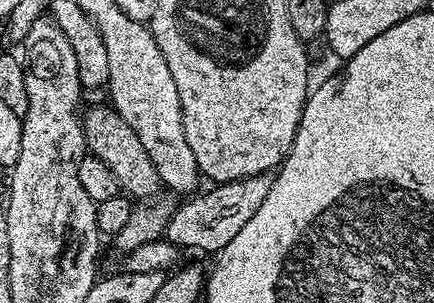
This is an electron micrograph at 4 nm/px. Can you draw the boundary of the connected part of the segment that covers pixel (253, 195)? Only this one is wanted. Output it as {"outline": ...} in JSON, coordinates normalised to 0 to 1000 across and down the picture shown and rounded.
{"outline":[[[613,571],[537,601],[509,601],[491,611],[491,627],[479,627],[472,640],[454,637],[417,663],[387,729],[385,795],[417,818],[435,812],[442,825],[502,832],[521,818],[521,805],[530,805],[530,792],[539,792],[539,779],[558,766],[560,746],[576,729],[576,713],[585,713],[585,700],[604,686],[604,660],[613,660],[613,644],[622,637],[627,591],[629,578]]]}

